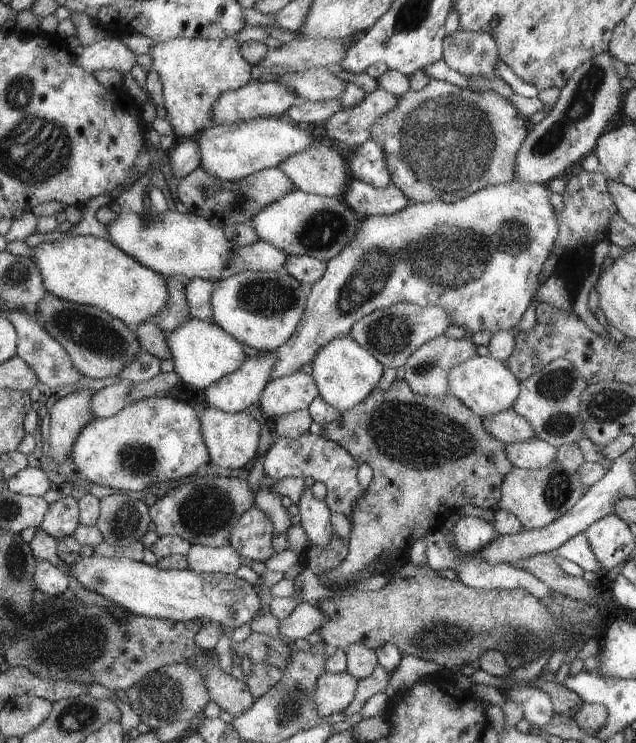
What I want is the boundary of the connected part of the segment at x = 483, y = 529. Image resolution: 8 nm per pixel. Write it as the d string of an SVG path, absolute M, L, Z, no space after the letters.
M472 516L460 517L451 533L456 540L455 548L468 554L480 552L486 544L490 544L499 536L490 522Z

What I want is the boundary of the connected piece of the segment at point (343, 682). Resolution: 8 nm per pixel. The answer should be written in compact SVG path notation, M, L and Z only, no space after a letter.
M347 671L322 672L322 676L318 676L314 691L314 704L318 708L318 716L324 718L346 710L356 698L358 683L357 677L348 674Z

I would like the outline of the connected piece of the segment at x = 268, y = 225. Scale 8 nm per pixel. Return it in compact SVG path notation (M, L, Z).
M298 189L288 192L254 216L250 227L258 235L258 241L274 244L289 255L308 255L316 260L334 258L352 242L360 228L362 217L350 210L342 199L306 194Z

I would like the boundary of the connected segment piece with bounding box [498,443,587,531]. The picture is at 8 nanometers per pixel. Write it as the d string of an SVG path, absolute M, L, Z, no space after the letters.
M572 443L557 449L556 460L550 466L524 470L513 467L501 484L502 496L498 508L513 512L526 531L538 530L552 524L586 494L587 487L578 476L578 468L585 461L580 446Z

